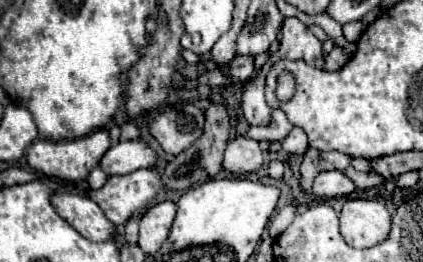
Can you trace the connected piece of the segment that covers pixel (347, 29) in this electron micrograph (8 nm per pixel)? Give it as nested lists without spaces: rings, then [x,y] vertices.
[[[355,20],[355,22],[349,22],[349,24],[343,26],[343,34],[345,34],[345,38],[349,42],[357,42],[359,36],[361,36],[361,32],[363,32],[363,28],[365,28],[365,24],[361,20],[359,22]]]

